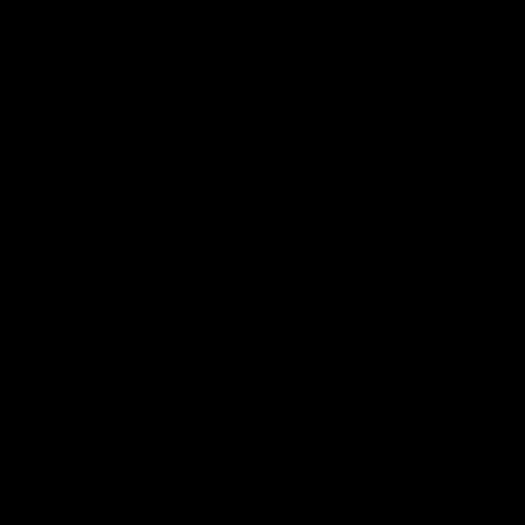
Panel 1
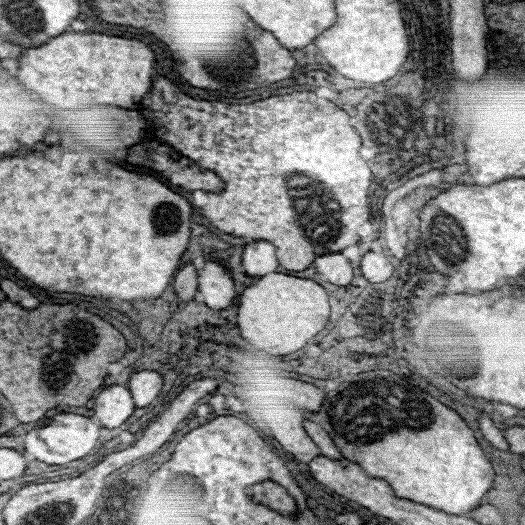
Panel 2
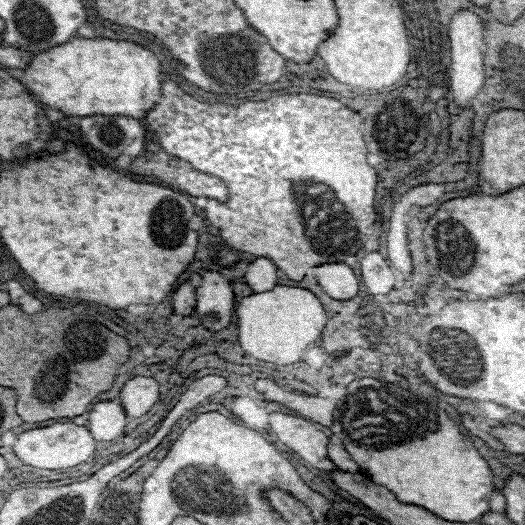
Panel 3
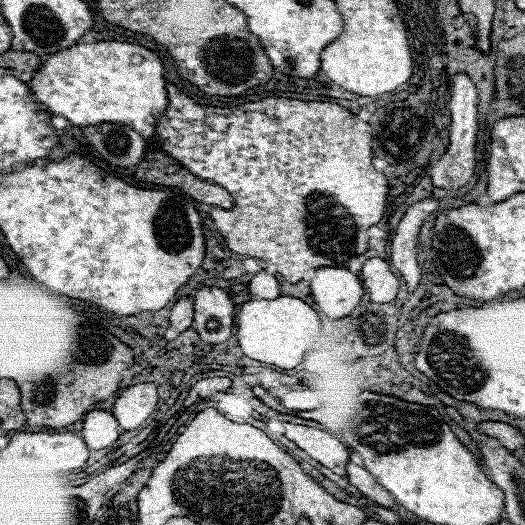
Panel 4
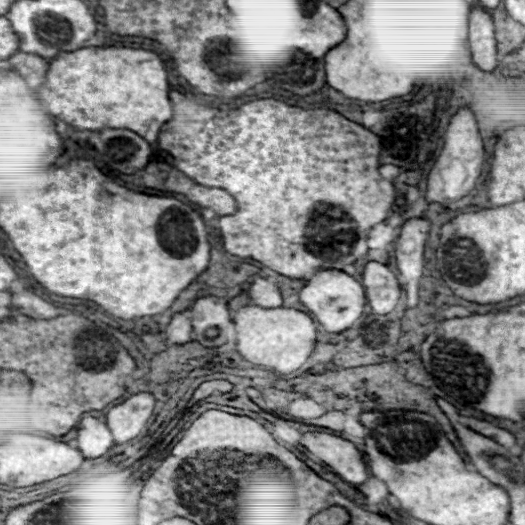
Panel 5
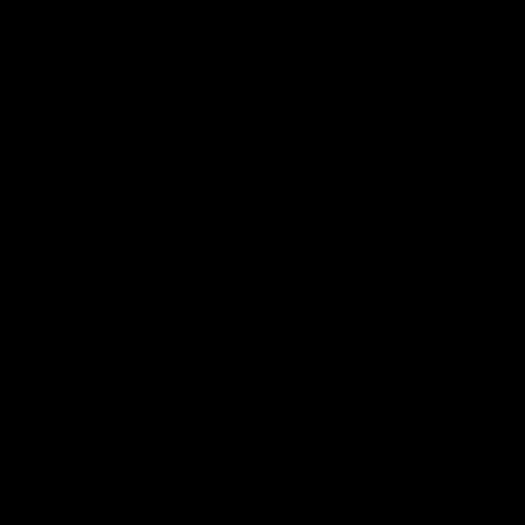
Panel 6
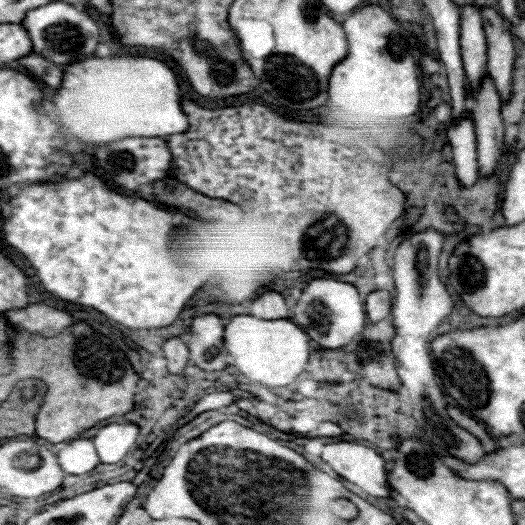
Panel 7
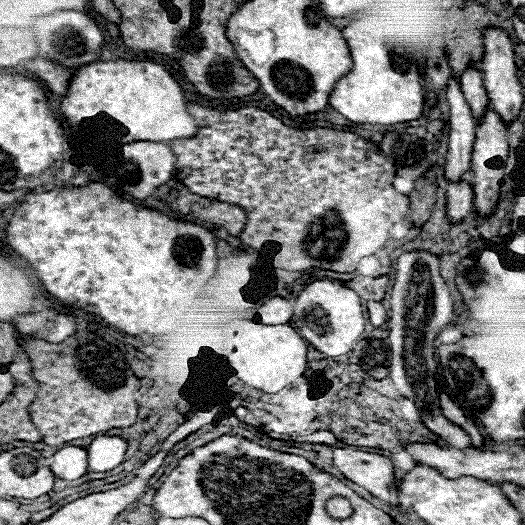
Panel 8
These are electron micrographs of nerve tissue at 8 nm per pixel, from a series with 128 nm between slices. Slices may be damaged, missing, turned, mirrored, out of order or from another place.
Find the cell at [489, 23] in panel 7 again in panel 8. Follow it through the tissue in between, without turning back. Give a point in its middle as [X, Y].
[503, 86]

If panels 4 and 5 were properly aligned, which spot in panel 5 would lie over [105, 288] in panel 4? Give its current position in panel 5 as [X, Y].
[105, 288]

